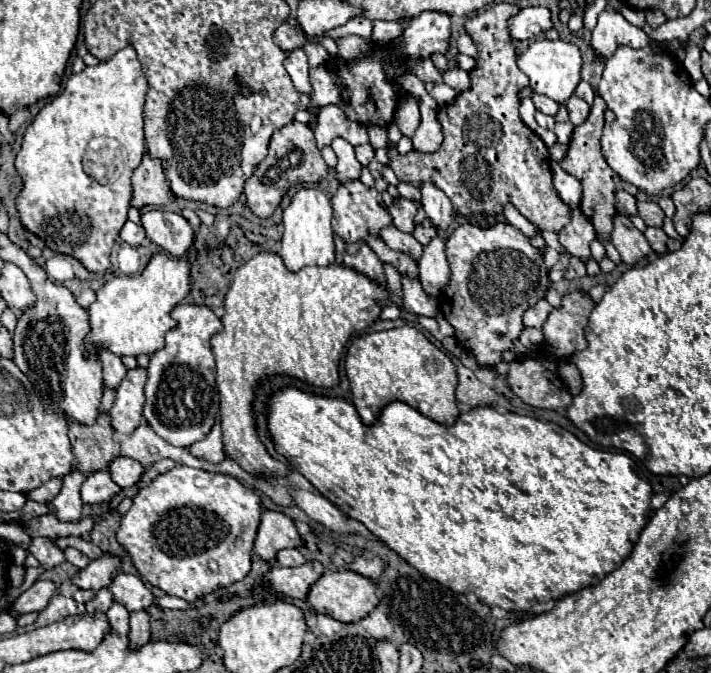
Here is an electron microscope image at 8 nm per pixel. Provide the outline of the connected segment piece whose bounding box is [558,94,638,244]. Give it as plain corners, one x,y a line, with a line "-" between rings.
596,94
596,100
592,104
592,110
590,110
590,116
586,118
584,124
576,126
574,128
574,134
572,134
572,140
568,144
568,152
566,156
558,162
562,166
562,170
566,170
568,174
572,174
574,178
580,180
582,184
582,204
580,204
580,210
582,214
594,224
596,228
596,238
598,242
608,242
610,240
610,232
612,232
612,218
616,216
616,206
614,206
614,192
616,190
624,190
632,196
638,194
638,190
628,184
628,182
622,182
614,172
612,168
608,168
602,152
600,152
600,132
604,128
604,110
606,110
606,104
604,100
600,100
600,94

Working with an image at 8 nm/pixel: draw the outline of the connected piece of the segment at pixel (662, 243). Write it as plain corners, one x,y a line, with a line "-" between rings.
648,228
648,230
644,232
644,236
646,236
646,240
650,242
650,248
652,248
656,254
664,254
664,252
666,252
666,240
668,240
668,236
664,234
662,228

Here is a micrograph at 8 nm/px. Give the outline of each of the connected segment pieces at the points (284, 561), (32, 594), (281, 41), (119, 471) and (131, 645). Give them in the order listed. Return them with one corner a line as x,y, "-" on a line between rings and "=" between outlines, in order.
288,548
288,550
280,550
276,562
280,566
302,566
306,562
306,558
296,550
296,548
=
36,580
30,590
20,594
12,606
10,612
16,614
28,614
28,612
40,612
46,608
48,600
56,594
56,586
50,580
=
284,22
274,30
274,42
276,42
276,46
280,46
280,50
290,52
292,48
296,48
296,44
306,44
308,40
304,38
304,34
298,28
=
124,456
116,458
116,460
108,466
108,470
110,470
112,480
114,480
120,488
134,486
134,484
140,480
142,472
144,472
142,464
136,464
136,460
128,460
128,458
124,458
=
146,612
130,614
130,632
128,632
128,650
136,650
150,642
150,616

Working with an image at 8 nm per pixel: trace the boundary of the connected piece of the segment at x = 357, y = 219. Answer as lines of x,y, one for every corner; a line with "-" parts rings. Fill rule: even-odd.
352,180
348,184
342,184
338,192
332,198
332,230
336,236
340,236
346,244
356,244
356,242
368,242
368,236
374,234
378,236
382,228
392,224
392,216
376,188
364,186
360,180

